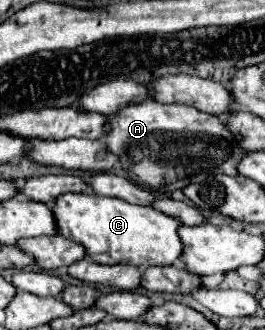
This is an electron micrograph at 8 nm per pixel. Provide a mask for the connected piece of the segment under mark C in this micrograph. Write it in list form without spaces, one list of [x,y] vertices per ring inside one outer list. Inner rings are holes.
[[[65,193],[53,203],[53,215],[59,235],[83,245],[87,257],[95,263],[125,263],[145,269],[151,265],[173,265],[181,259],[183,243],[177,235],[181,223],[153,207],[131,205],[123,199],[93,193]]]

